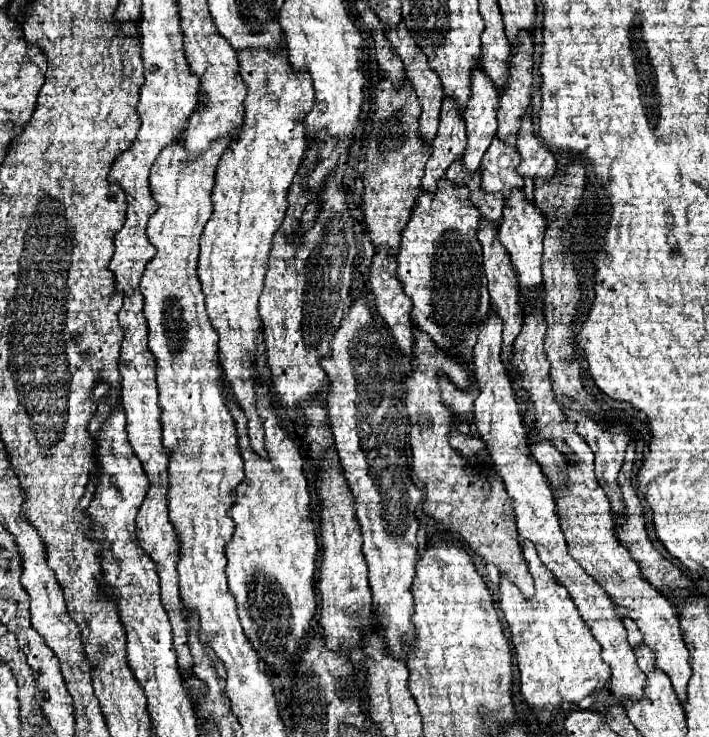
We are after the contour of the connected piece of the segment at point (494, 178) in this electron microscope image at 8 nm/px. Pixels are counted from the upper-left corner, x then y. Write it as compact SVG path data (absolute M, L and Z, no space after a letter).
M495 137L481 161L481 189L485 193L501 193L503 197L509 197L513 189L523 189L523 179L515 173L519 161L517 149Z

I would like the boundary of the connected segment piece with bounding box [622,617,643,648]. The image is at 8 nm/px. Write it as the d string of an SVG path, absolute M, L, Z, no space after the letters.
M623 617L622 621L625 625L625 628L627 629L627 639L630 643L630 645L633 648L636 648L639 644L642 643L643 641L643 636L641 634L641 632L639 631L636 623L628 618L628 617Z

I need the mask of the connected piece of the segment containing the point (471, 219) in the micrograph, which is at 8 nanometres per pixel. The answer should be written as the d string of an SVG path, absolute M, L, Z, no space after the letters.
M443 179L439 181L435 195L419 195L411 219L403 231L397 261L397 279L403 283L405 293L413 301L413 325L427 333L443 353L463 363L469 371L467 389L459 389L449 377L439 375L443 405L459 417L459 425L473 425L473 415L467 411L473 409L473 401L477 397L475 393L479 393L473 377L473 345L491 309L487 277L481 261L481 245L477 239L479 223L479 209L475 209L475 205L467 199L467 189Z

